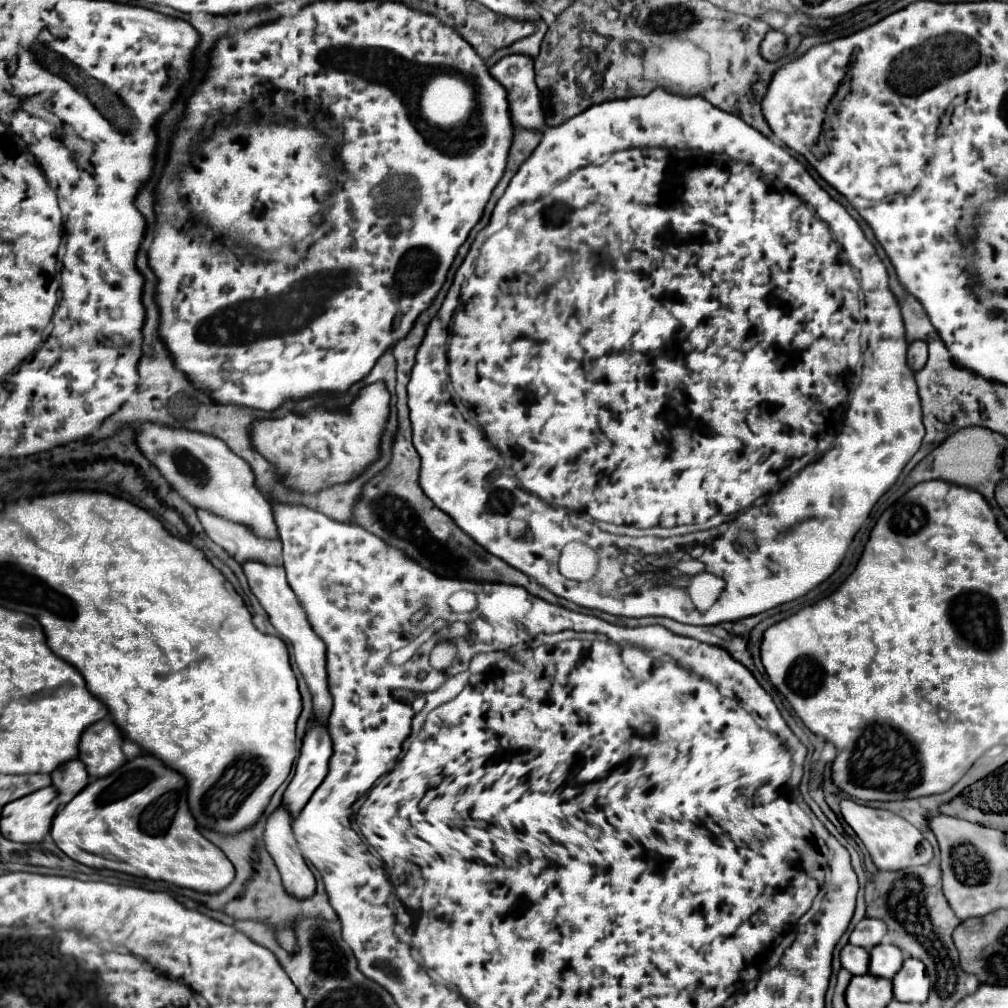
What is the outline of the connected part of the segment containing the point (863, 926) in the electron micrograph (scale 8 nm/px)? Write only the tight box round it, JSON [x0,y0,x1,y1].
[849,917,887,951]

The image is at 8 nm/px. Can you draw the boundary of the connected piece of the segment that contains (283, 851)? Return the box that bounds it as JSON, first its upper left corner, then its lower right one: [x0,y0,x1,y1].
[265,807,315,899]

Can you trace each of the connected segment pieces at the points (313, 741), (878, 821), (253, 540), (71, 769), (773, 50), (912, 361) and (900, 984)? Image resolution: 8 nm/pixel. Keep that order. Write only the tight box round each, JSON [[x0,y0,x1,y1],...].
[[283,723,331,817],[841,799,933,871],[197,511,283,565],[51,759,89,795],[761,29,787,61],[907,341,927,371],[893,959,931,1003]]

